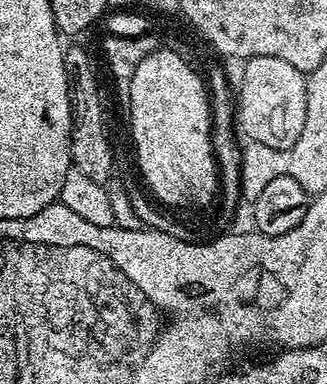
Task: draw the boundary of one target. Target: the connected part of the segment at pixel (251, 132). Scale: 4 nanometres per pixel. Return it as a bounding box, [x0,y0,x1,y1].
[234,56,306,149]

